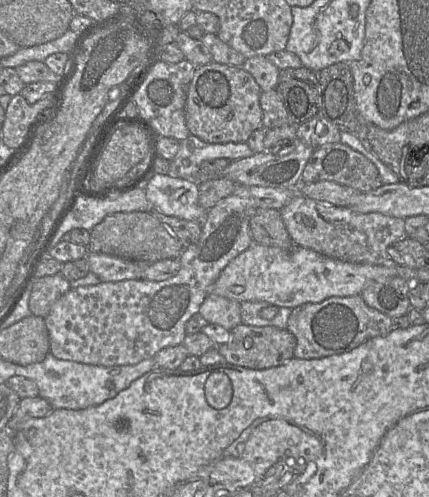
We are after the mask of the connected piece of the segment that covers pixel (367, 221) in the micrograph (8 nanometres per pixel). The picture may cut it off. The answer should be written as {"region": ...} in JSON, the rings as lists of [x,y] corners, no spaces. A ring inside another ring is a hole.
{"region":[[[300,193],[280,209],[280,215],[294,245],[352,263],[388,262],[388,247],[407,235],[407,226],[402,218],[381,213],[357,213],[348,207],[317,201]]]}

